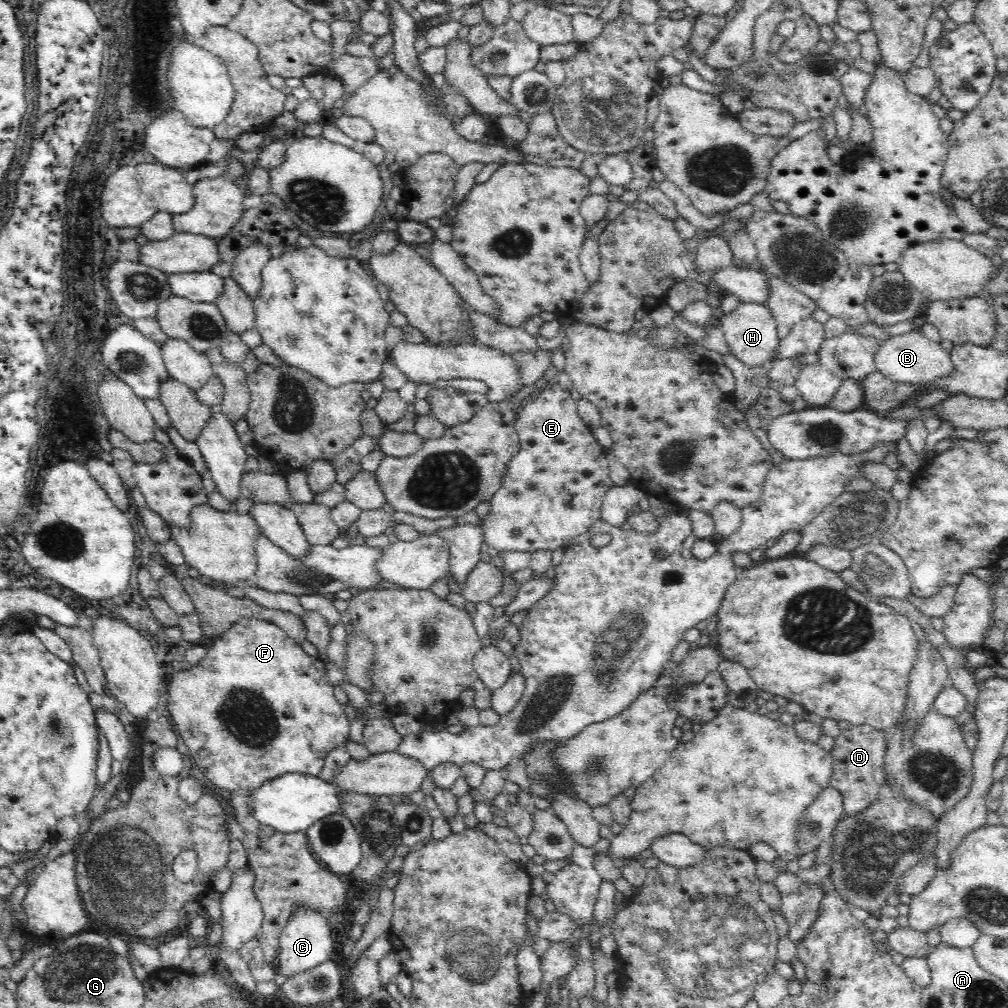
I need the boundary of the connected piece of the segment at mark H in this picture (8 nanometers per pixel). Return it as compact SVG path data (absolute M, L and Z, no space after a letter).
M740 302L740 304L721 318L721 328L731 354L749 367L762 366L774 360L775 352L779 347L776 319L766 306L753 302Z

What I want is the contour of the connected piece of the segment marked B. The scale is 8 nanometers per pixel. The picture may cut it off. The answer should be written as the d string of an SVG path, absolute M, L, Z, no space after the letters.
M909 331L895 336L880 344L878 352L874 356L876 370L890 380L906 384L930 384L954 374L954 363L950 352L940 345L930 341L921 332Z

